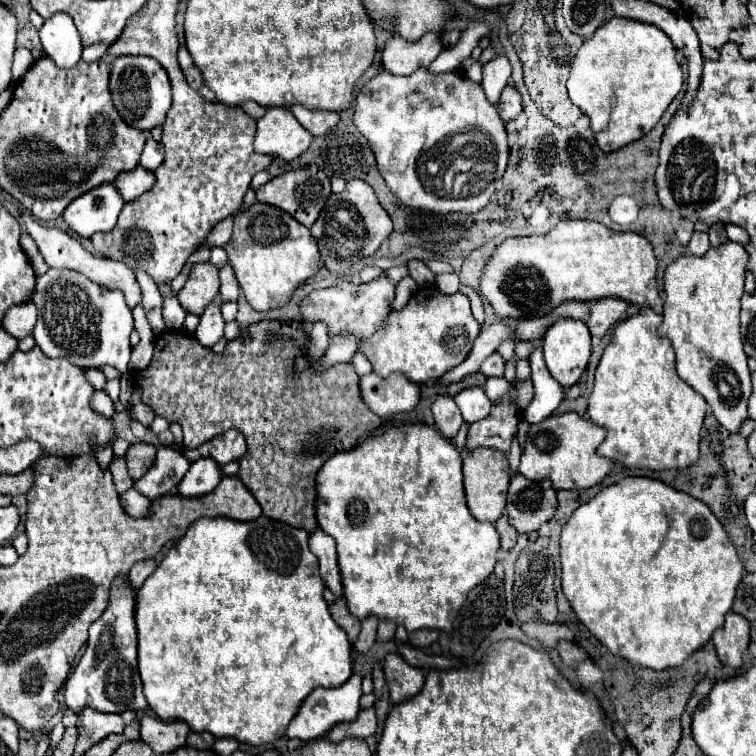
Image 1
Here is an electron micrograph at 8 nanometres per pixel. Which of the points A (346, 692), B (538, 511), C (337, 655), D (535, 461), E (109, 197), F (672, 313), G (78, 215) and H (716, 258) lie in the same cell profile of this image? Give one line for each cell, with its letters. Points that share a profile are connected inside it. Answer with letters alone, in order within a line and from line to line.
A
B
C
D
E G
F H

